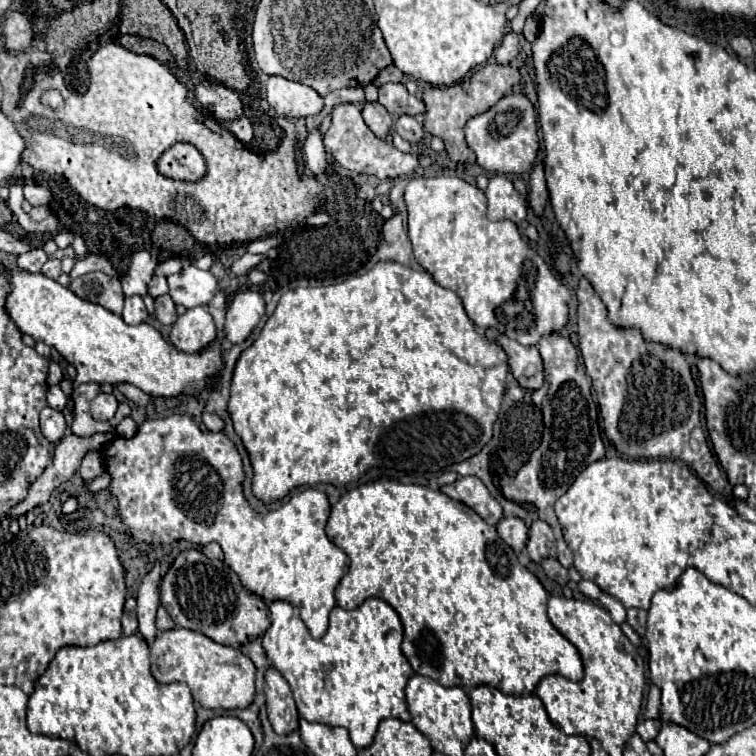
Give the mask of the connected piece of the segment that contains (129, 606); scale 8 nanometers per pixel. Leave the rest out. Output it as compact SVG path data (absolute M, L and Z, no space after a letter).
M128 598L124 604L124 616L122 616L122 634L130 636L138 632L138 618L136 618L136 600Z

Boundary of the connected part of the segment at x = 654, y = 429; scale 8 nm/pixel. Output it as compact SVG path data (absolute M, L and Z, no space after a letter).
M582 278L578 284L578 338L586 374L592 378L592 386L598 396L600 414L604 418L604 432L620 454L630 458L672 458L686 462L714 492L724 492L724 474L710 452L706 434L700 424L700 398L696 384L680 350L672 350L664 344L644 340L638 328L620 328L608 320L608 310L592 284Z

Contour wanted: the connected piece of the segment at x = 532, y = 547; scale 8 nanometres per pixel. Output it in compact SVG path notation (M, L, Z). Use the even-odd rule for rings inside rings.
M536 520L530 526L530 538L528 538L526 550L528 550L528 556L538 564L544 558L556 558L556 538L546 522Z

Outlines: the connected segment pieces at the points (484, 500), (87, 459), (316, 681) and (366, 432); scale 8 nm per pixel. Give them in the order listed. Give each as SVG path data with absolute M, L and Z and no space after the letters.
M460 476L456 482L442 486L440 490L446 492L452 500L458 500L470 506L476 514L484 518L484 522L492 526L496 526L504 518L502 506L492 498L488 488L474 476Z
M88 452L88 454L84 456L84 460L82 460L82 466L80 466L78 474L88 482L88 480L100 476L102 472L104 472L104 466L102 466L100 454L98 454L98 452Z
M368 598L354 610L336 606L330 614L328 632L320 640L310 636L298 608L290 602L272 602L270 620L272 626L266 630L262 644L272 664L290 684L302 718L328 726L344 726L356 748L370 746L380 720L410 720L404 688L414 670L400 650L400 616L388 602Z
M378 262L366 274L352 276L340 284L318 288L294 288L286 292L280 298L274 314L264 324L260 336L248 350L240 354L236 362L228 412L234 420L234 430L242 438L250 454L250 462L254 466L254 494L262 502L274 502L286 496L292 488L304 484L326 482L334 486L344 486L360 478L370 466L396 468L404 472L442 472L452 464L476 456L492 440L492 426L502 406L508 374L510 366L506 352L496 340L488 338L484 332L478 332L476 324L468 318L462 300L454 290L438 286L432 280L432 276L424 270L412 270L398 262Z

